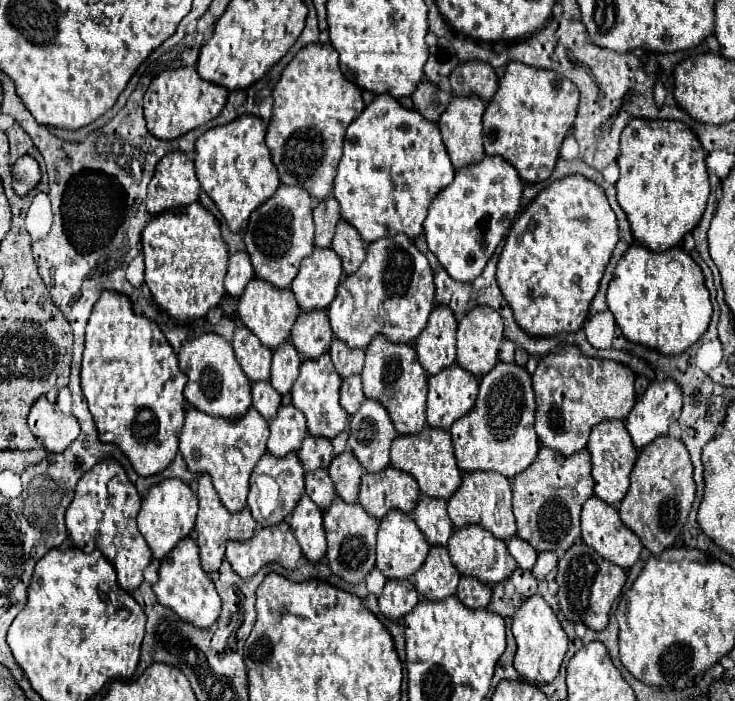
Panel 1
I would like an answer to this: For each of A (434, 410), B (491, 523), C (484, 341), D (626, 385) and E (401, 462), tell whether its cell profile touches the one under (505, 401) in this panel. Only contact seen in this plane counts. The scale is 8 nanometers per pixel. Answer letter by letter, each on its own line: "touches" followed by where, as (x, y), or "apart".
A: touches (471, 408)
B: touches (488, 470)
C: touches (489, 370)
D: touches (534, 411)
E: touches (454, 452)

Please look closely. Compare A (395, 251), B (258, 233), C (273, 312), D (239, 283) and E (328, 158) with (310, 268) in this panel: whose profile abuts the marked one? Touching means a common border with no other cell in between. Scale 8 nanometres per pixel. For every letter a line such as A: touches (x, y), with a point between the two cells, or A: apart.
A: touches (336, 293)
B: touches (300, 265)
C: touches (295, 299)
D: apart
E: apart

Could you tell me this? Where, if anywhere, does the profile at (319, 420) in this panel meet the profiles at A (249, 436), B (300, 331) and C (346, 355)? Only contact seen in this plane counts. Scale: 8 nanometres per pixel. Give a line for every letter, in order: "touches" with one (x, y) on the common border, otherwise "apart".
A: apart
B: touches (315, 358)
C: touches (333, 366)

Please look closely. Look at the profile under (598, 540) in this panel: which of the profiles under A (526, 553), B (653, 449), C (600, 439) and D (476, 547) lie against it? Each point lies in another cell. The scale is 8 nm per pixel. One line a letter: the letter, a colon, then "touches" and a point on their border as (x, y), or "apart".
A: apart
B: touches (629, 528)
C: touches (604, 501)
D: apart

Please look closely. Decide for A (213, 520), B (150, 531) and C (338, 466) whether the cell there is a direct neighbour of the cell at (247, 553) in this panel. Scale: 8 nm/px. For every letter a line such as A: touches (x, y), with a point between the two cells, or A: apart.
A: touches (237, 540)
B: apart
C: apart

